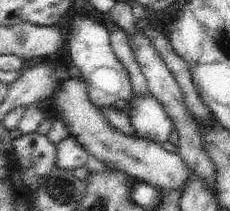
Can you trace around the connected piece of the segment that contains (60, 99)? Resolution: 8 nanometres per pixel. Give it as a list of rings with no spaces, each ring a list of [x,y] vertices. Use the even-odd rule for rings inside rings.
[[[73,77],[64,80],[55,91],[55,103],[59,115],[69,126],[74,136],[92,155],[101,160],[108,168],[120,170],[134,176],[140,182],[146,182],[157,188],[168,191],[185,189],[188,182],[195,180],[190,166],[177,150],[169,152],[164,145],[140,136],[132,136],[114,127],[106,113],[92,101],[88,82],[84,77]]]

